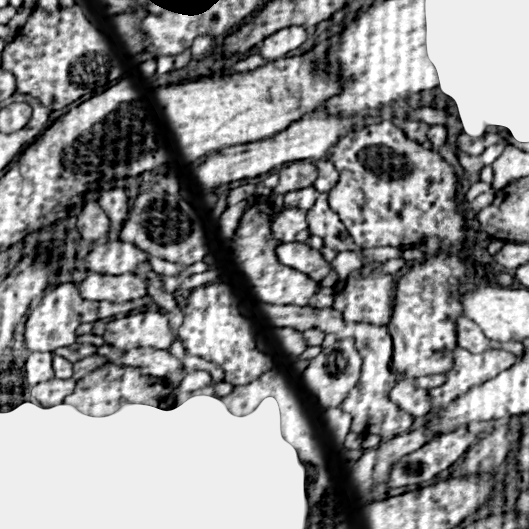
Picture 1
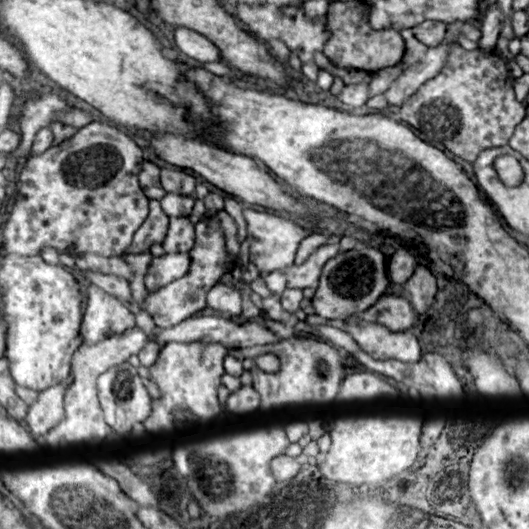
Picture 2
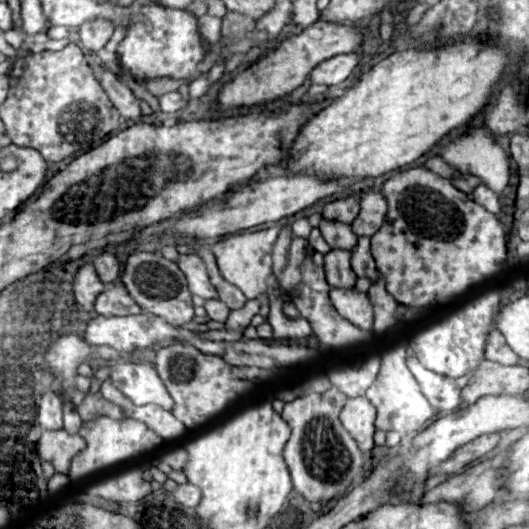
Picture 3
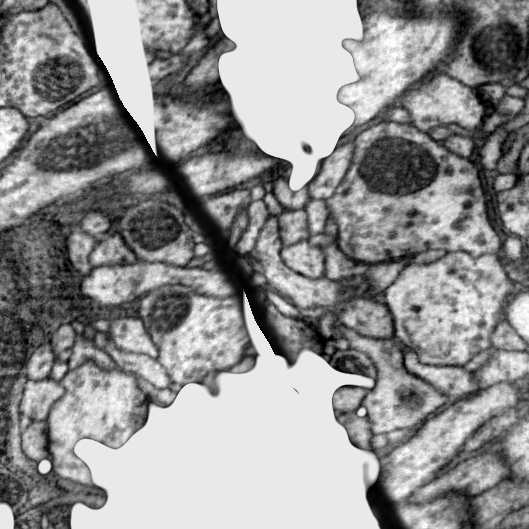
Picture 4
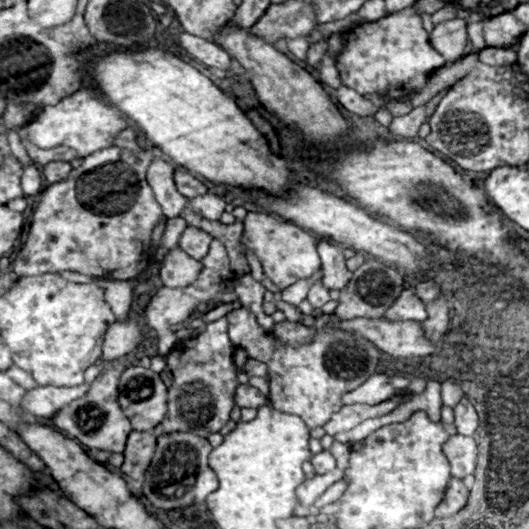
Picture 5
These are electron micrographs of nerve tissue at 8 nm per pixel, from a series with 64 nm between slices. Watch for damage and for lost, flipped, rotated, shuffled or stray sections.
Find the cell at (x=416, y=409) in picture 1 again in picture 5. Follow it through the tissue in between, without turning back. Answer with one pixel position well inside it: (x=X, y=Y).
(x=43, y=402)

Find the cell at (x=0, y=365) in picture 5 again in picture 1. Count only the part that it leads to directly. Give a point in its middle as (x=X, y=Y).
(x=469, y=336)

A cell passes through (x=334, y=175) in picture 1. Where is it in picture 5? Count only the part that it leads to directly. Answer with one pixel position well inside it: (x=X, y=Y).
(x=160, y=176)

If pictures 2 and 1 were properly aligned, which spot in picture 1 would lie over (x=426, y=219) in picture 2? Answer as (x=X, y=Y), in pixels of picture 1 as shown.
(x=94, y=165)

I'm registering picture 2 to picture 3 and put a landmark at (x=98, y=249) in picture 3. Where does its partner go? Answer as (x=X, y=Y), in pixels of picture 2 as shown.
(x=412, y=252)

